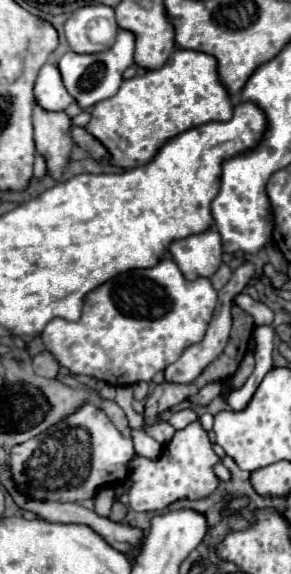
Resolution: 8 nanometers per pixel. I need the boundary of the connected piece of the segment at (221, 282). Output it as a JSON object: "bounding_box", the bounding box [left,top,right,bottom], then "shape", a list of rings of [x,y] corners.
{"bounding_box":[210,263,232,291],"shape":[[[222,263],[222,267],[218,269],[218,273],[216,273],[216,275],[210,279],[210,281],[212,281],[212,285],[214,285],[214,289],[216,289],[216,291],[220,291],[220,289],[222,289],[222,287],[224,287],[224,285],[230,281],[230,275],[232,275],[230,267]]]}

